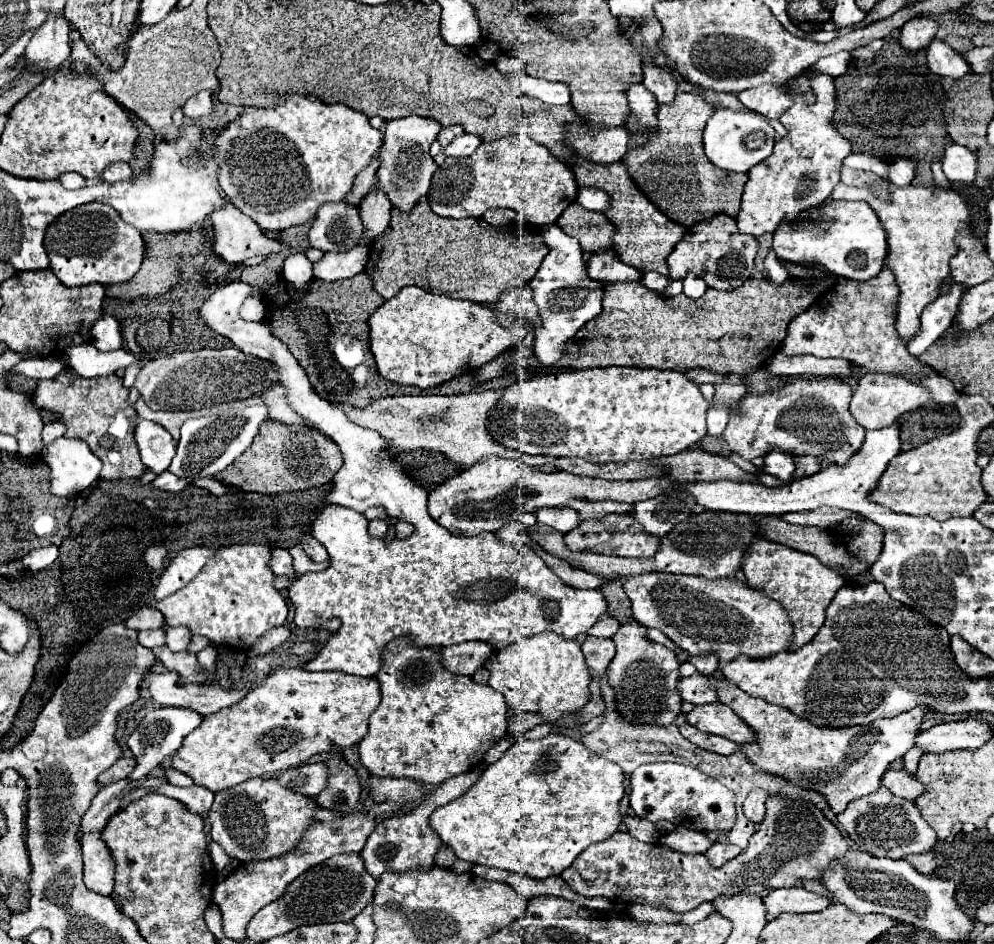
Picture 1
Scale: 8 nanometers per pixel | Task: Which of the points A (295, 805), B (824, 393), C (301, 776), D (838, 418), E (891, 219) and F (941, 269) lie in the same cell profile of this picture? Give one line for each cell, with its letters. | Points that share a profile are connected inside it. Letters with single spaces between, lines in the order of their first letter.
A
B D
C
E F

